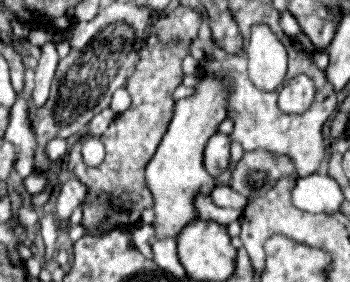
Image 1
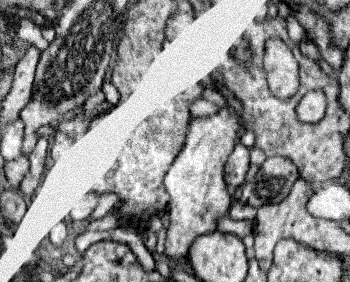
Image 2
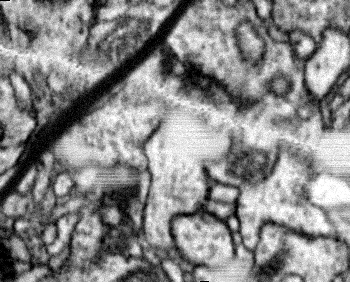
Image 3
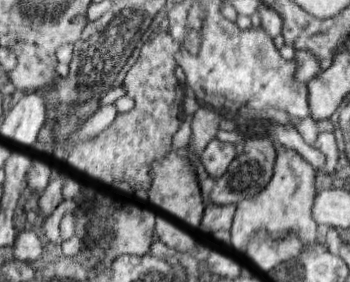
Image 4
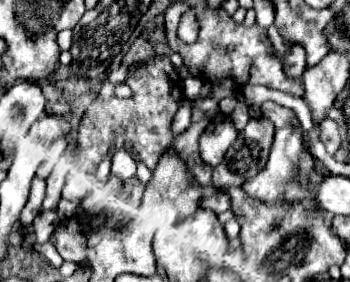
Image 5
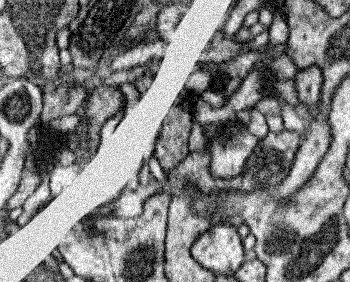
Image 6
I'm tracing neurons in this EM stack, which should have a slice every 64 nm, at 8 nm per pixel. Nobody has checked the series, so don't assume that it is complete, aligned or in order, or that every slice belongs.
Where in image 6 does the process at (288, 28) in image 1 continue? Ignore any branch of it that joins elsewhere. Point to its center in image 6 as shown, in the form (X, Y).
(278, 34)

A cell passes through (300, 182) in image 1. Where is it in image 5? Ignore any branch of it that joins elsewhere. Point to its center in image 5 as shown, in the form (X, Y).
(340, 195)

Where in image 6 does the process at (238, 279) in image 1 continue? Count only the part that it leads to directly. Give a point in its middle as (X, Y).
(252, 274)

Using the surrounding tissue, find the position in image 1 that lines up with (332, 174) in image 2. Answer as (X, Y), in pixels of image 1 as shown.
(319, 163)

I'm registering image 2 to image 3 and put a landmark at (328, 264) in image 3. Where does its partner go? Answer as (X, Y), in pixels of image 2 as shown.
(334, 273)

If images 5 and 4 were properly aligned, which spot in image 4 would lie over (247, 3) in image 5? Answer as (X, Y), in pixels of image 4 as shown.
(251, 14)

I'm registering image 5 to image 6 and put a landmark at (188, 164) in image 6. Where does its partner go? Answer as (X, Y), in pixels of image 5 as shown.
(169, 149)

